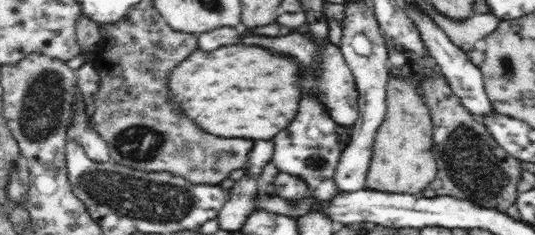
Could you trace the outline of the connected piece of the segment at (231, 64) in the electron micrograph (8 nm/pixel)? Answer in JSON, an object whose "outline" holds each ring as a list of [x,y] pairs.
{"outline":[[[228,45],[210,53],[194,51],[172,71],[167,83],[182,113],[204,131],[222,137],[272,139],[298,113],[298,85],[294,85],[294,77],[298,77],[294,61],[270,57],[266,49]]]}

